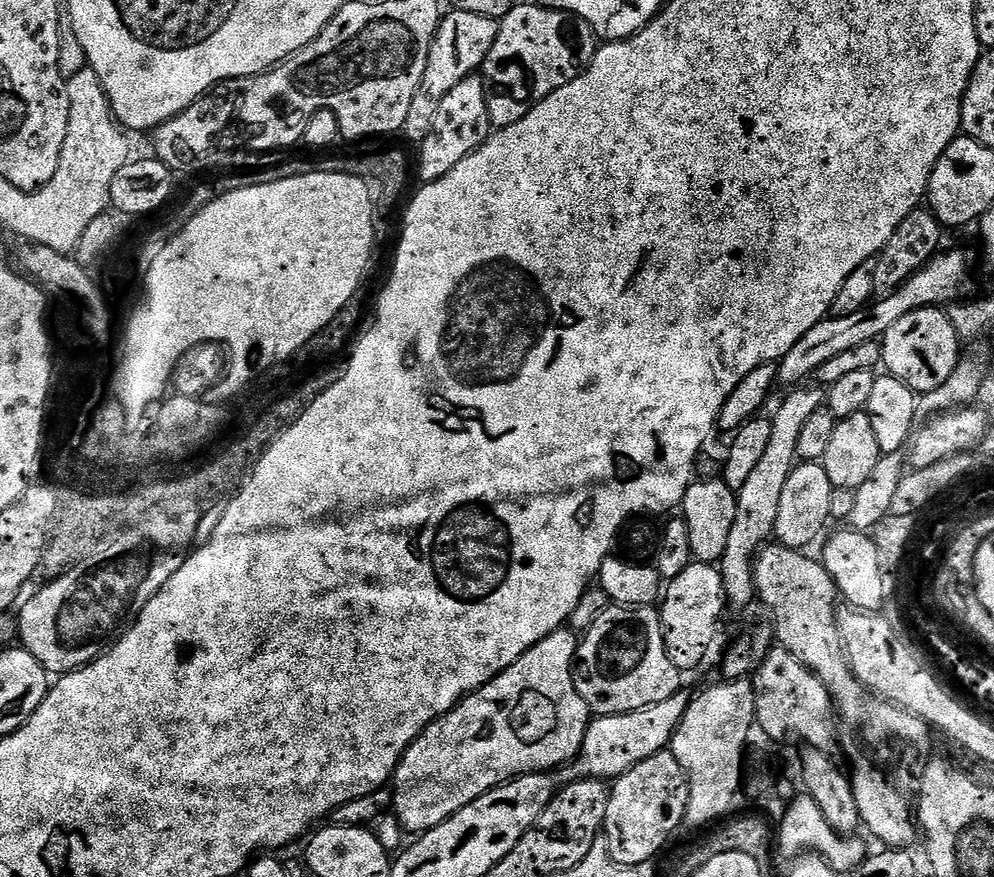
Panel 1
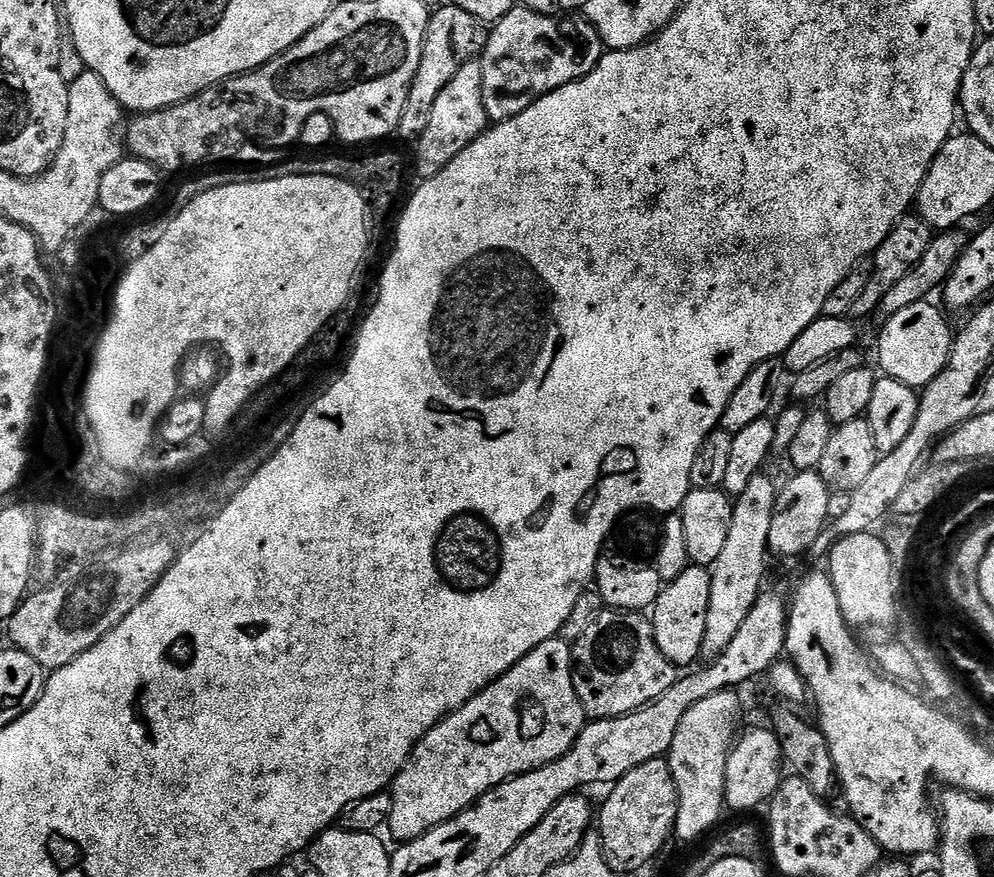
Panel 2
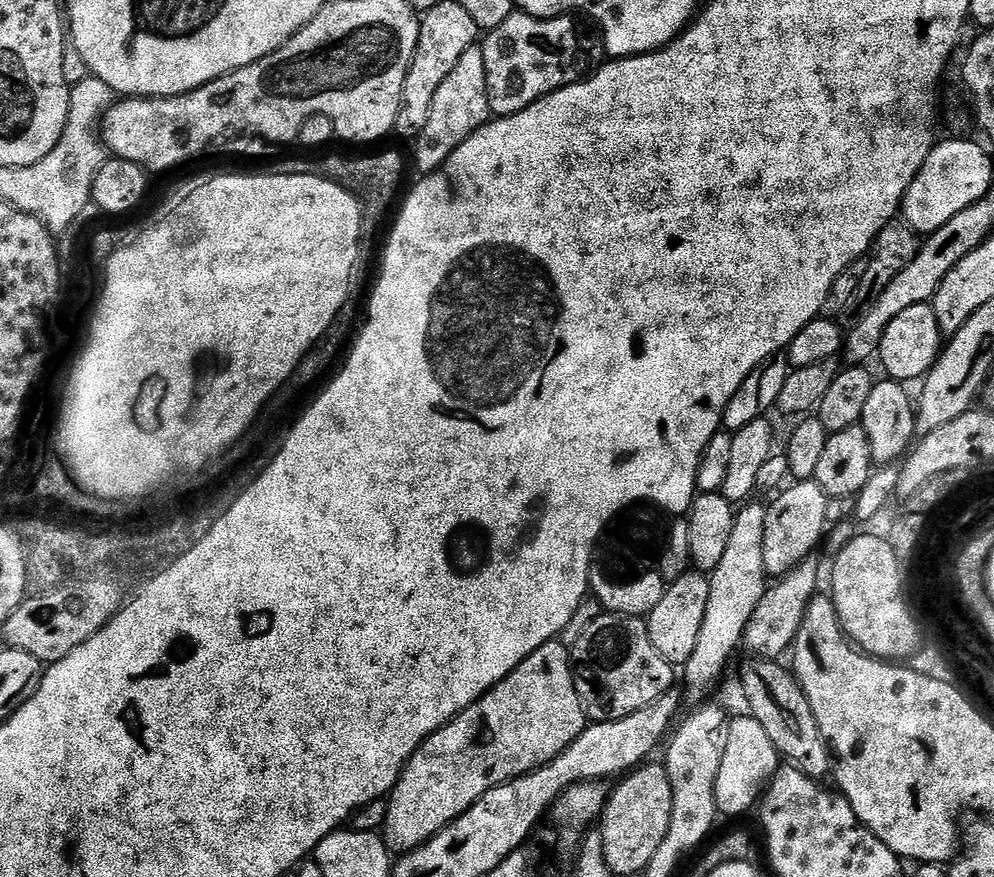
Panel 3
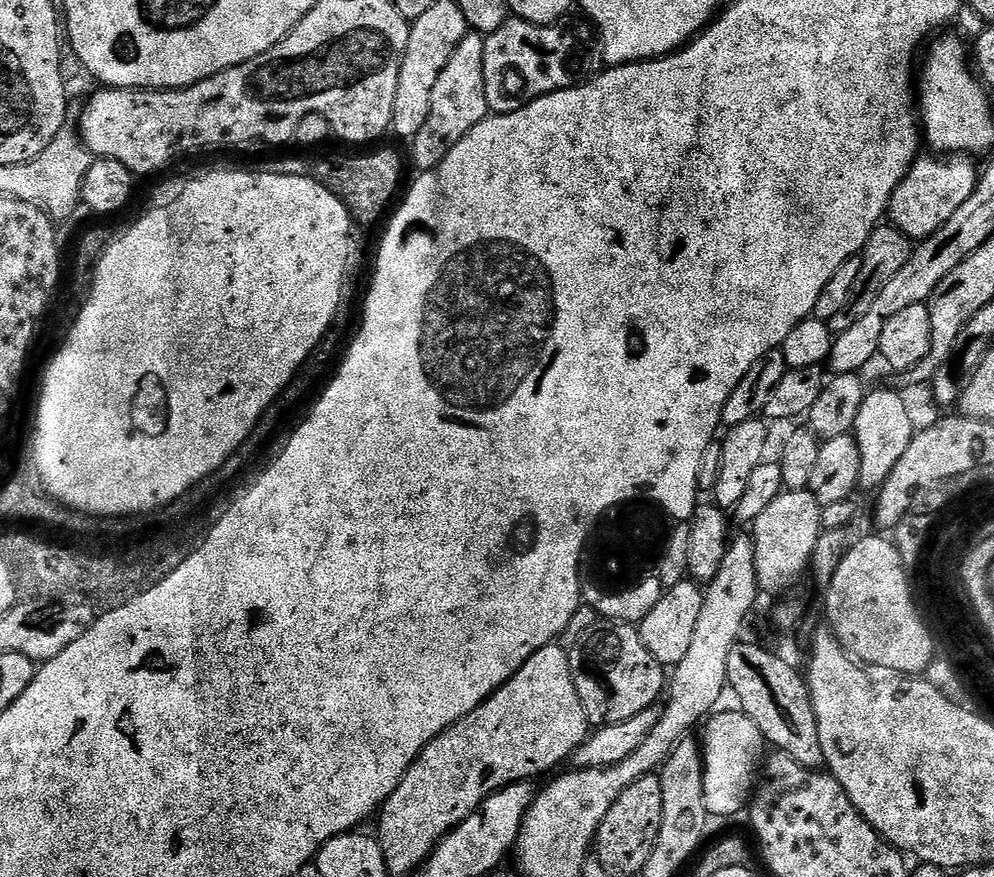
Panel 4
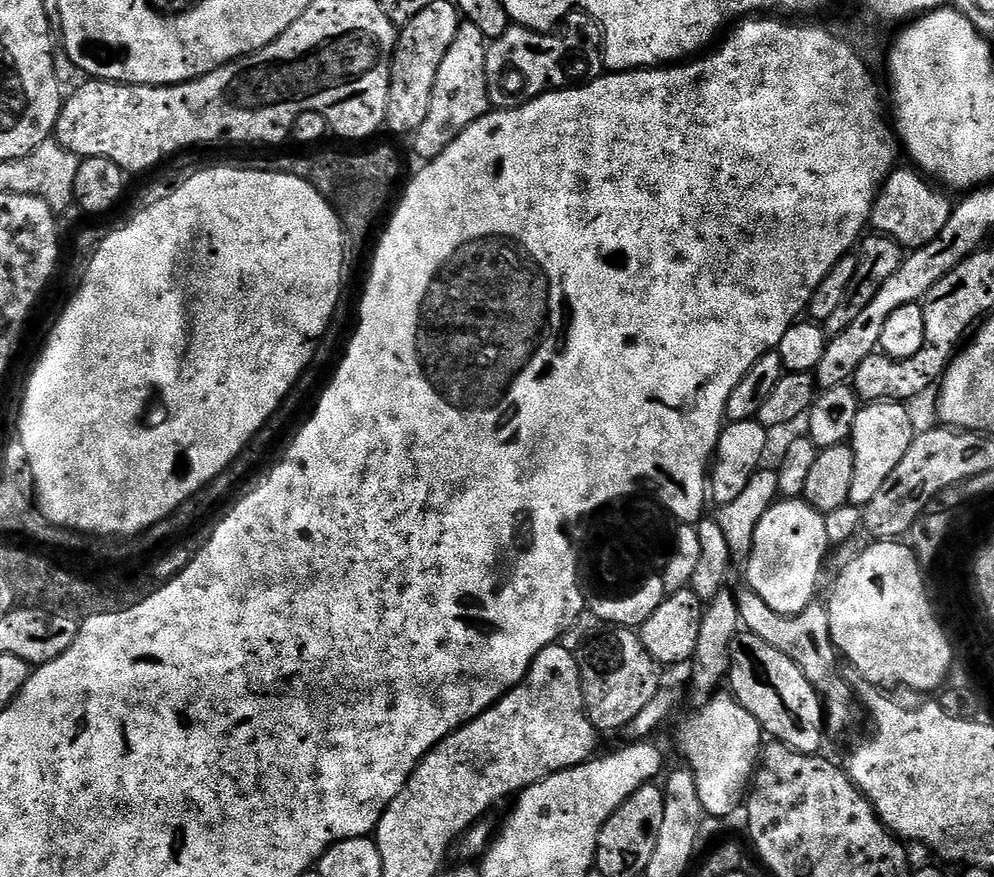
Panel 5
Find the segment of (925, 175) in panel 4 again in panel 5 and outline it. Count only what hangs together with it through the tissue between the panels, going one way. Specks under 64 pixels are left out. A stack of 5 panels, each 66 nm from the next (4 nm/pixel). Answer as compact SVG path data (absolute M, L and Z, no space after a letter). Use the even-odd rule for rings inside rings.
M912 166L907 167L897 167L881 186L872 207L870 228L873 233L889 236L905 250L915 250L934 242L934 238L942 234L942 226L950 222L954 200L948 197L951 195L943 187L937 186L923 172Z

